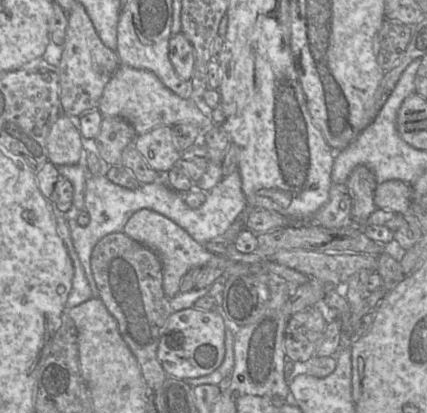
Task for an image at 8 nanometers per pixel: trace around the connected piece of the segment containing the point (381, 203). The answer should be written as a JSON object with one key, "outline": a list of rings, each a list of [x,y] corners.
{"outline":[[[399,180],[379,183],[374,191],[374,203],[377,209],[394,213],[411,212],[411,186]]]}

